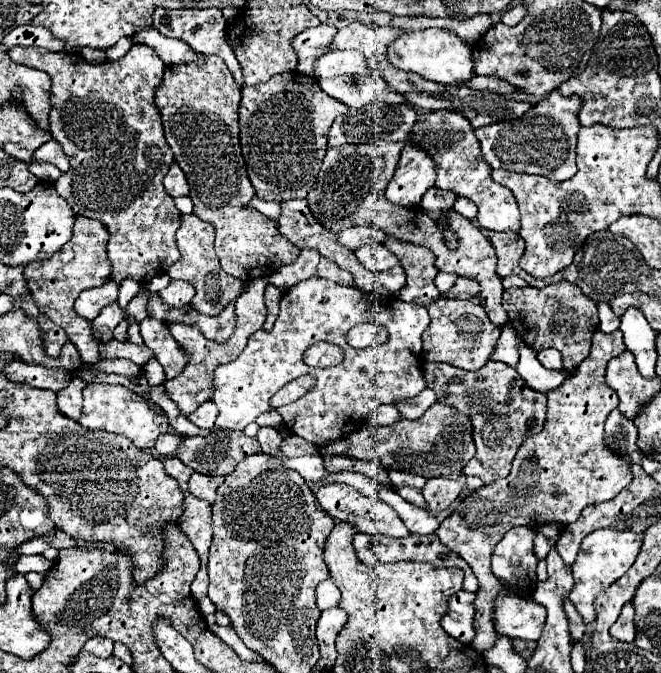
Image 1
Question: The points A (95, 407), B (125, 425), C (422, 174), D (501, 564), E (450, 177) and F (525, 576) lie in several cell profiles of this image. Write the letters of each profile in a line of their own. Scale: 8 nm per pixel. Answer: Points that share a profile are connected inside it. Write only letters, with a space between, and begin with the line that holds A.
A B
C
D F
E

